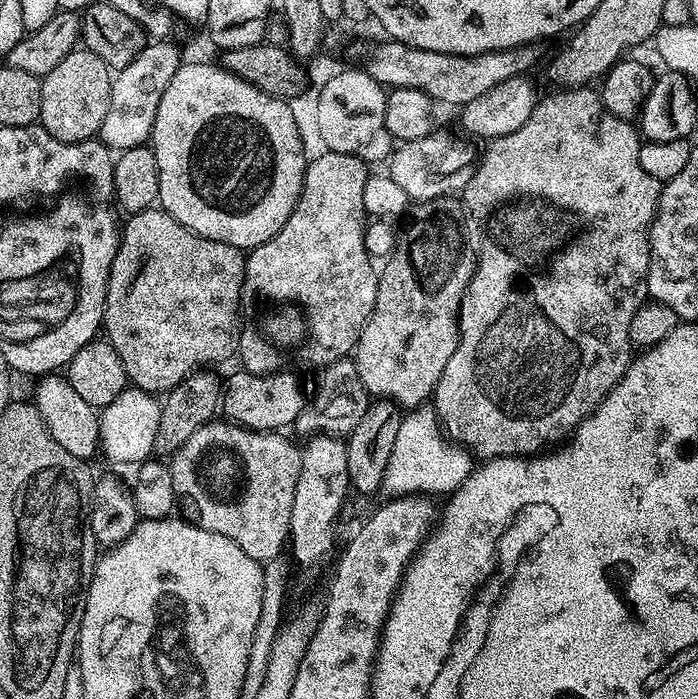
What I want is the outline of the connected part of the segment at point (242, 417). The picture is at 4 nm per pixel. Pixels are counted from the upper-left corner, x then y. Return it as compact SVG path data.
M239 370L228 381L222 384L223 419L251 432L274 432L284 427L295 425L296 418L306 403L306 392L300 389L296 381L297 373L273 371L259 376L247 370Z

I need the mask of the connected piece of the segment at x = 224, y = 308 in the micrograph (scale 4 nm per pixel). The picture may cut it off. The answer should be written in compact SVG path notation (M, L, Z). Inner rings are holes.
M153 206L141 212L131 213L123 221L122 231L118 236L114 262L110 266L108 285L106 286L106 302L104 303L104 322L102 325L103 335L108 344L114 346L118 358L122 358L122 366L126 370L129 383L151 394L166 394L171 389L180 385L183 380L201 370L208 370L211 364L220 364L228 360L238 352L238 327L236 328L236 315L241 315L240 291L244 281L245 253L241 249L230 246L226 242L214 242L210 238L202 238L198 233L190 231L186 226L173 218L159 206Z

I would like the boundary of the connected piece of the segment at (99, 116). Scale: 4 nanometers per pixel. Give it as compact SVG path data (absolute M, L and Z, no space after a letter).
M80 46L67 52L40 81L42 106L39 123L51 136L67 144L93 139L106 119L106 110L110 110L113 75L113 69L87 48Z

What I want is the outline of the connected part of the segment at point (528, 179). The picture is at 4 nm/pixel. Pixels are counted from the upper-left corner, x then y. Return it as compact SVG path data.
M581 86L557 93L545 100L543 97L530 118L526 118L526 122L522 122L522 126L518 126L514 134L502 134L483 145L484 152L482 148L478 163L472 169L470 182L462 193L462 216L463 219L464 216L468 219L466 232L470 237L470 247L476 254L476 269L460 303L460 337L454 354L450 354L450 362L446 362L446 370L442 370L442 378L438 378L434 407L444 436L473 457L481 456L480 460L484 462L504 457L531 458L567 441L576 428L604 403L621 378L628 373L628 366L634 359L630 324L649 299L648 271L652 261L650 233L660 209L662 182L658 178L650 178L650 174L642 170L642 162L638 162L641 133L629 121L607 112L600 101L599 91L591 87Z

